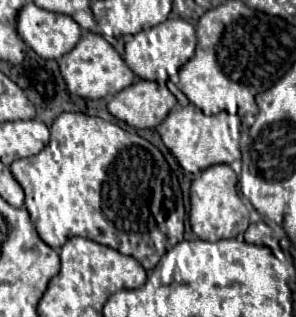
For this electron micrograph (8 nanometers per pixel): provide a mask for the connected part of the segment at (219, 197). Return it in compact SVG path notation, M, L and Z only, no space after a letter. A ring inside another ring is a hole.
M213 165L205 169L190 187L189 221L193 233L203 241L231 239L245 233L250 224L250 209L237 190L238 176L229 165Z

